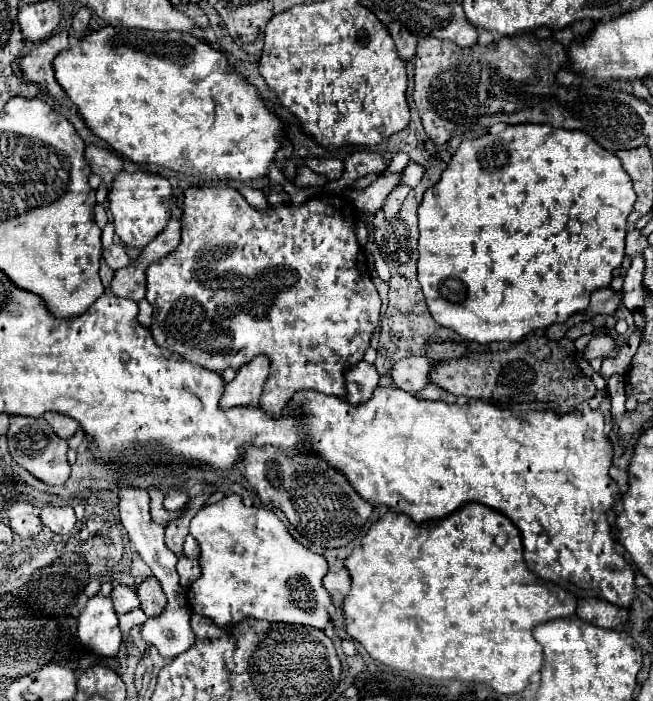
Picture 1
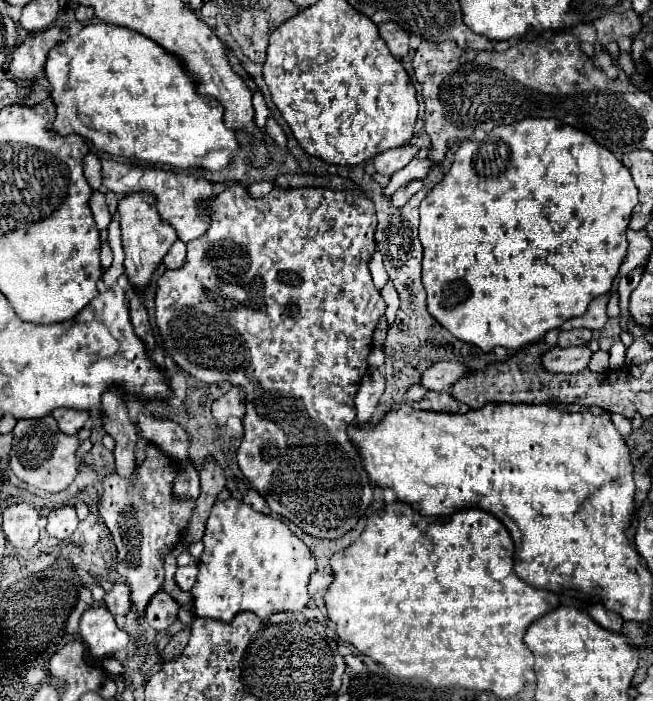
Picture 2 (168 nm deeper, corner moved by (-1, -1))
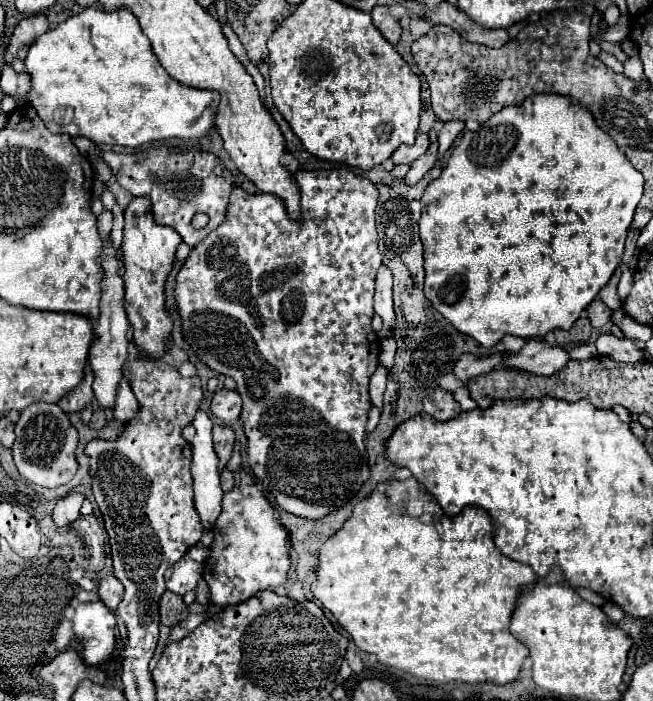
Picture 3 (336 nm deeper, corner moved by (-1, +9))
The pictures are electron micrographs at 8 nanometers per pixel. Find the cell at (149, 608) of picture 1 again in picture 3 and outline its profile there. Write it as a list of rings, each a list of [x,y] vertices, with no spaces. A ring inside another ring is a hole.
[[[167,590],[159,600],[159,614],[161,614],[161,624],[175,626],[189,616],[189,610],[181,596]]]

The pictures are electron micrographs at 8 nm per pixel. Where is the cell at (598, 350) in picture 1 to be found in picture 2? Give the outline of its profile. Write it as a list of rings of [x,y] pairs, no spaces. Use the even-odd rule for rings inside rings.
[[[553,346],[549,352],[541,354],[541,364],[549,372],[563,372],[563,374],[575,374],[587,368],[591,358],[589,346],[575,346],[575,348],[559,348]]]

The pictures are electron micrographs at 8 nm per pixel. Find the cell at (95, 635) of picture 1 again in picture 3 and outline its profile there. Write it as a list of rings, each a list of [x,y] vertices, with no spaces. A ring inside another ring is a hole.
[[[101,600],[75,608],[73,632],[83,644],[81,654],[89,666],[99,666],[111,658],[115,650],[115,614]]]

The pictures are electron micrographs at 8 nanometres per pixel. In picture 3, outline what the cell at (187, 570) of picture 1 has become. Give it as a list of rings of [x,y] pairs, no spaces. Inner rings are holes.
[[[181,558],[165,572],[165,584],[167,590],[183,596],[187,590],[193,590],[197,582],[201,580],[201,564],[191,558]]]

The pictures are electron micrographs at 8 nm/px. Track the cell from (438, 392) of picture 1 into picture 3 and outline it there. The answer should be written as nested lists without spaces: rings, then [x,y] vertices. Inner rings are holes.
[[[437,388],[433,394],[429,394],[423,400],[423,406],[425,406],[425,412],[429,416],[435,416],[437,420],[449,420],[461,412],[461,406],[459,406],[459,402],[455,402],[453,394],[447,390],[441,390],[441,388]]]

